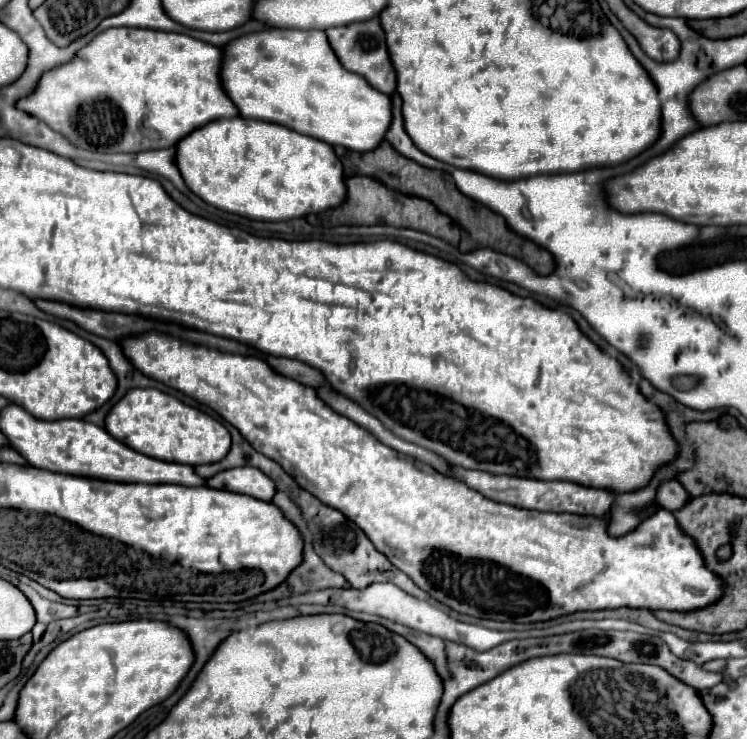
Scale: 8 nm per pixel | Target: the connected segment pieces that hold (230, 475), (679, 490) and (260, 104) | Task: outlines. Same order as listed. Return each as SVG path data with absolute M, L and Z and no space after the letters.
M252 466L230 468L224 472L218 472L210 480L206 480L206 486L246 494L246 496L266 500L266 502L270 502L276 492L274 482L264 472L260 472L258 468L252 468Z
M676 480L664 482L658 490L658 504L670 512L676 512L678 508L682 508L682 504L686 504L688 498L690 498L688 492Z
M260 30L228 42L222 86L244 118L276 122L354 152L374 150L392 120L390 98L342 68L322 30Z

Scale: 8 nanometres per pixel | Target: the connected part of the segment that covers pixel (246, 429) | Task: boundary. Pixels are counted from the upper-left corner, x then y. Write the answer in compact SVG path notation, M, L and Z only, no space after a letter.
M150 332L150 336L142 336L142 340L126 340L126 344L122 344L122 350L126 352L126 358L134 364L134 368L138 368L144 376L150 376L152 380L158 380L158 382L162 382L170 388L180 390L182 394L192 396L196 402L210 406L216 414L220 414L224 420L228 420L232 426L236 426L240 430L240 434L250 442L252 448L256 448L264 456L270 456L272 460L276 460L304 490L308 490L320 502L340 510L346 518L356 522L366 532L366 536L374 542L374 546L384 556L388 556L388 560L398 570L402 570L406 576L410 576L416 586L420 586L434 600L450 606L452 610L456 610L460 614L468 614L468 616L476 616L476 618L512 620L512 622L530 624L530 622L544 622L544 620L552 620L552 618L560 618L560 616L574 614L574 612L584 612L584 610L614 610L614 608L622 608L622 606L646 608L646 610L694 612L696 608L706 608L706 604L714 604L714 600L718 600L718 596L722 596L722 580L718 580L718 576L714 576L714 572L710 572L706 568L706 564L702 560L702 554L698 552L698 546L694 544L694 540L690 540L678 528L674 516L672 514L666 514L666 516L658 514L658 512L666 512L662 508L652 510L650 516L642 518L642 522L632 532L628 532L620 538L612 538L612 536L608 536L608 522L606 520L602 522L600 518L594 518L594 516L550 514L550 512L538 512L538 510L524 510L524 508L516 508L516 506L510 506L510 504L506 506L506 504L488 500L486 496L468 488L460 480L442 476L432 466L428 466L428 464L424 464L416 458L394 452L390 446L376 440L376 436L370 436L370 432L366 432L366 428L358 428L358 424L354 424L352 420L346 420L346 416L342 416L342 414L334 412L330 406L326 406L310 386L302 386L296 380L290 380L290 378L274 372L264 360L258 360L258 358L252 358L252 356L234 356L230 352L214 352L214 348L198 348L198 344L182 344L182 340L170 340L170 336L158 336L158 332Z

